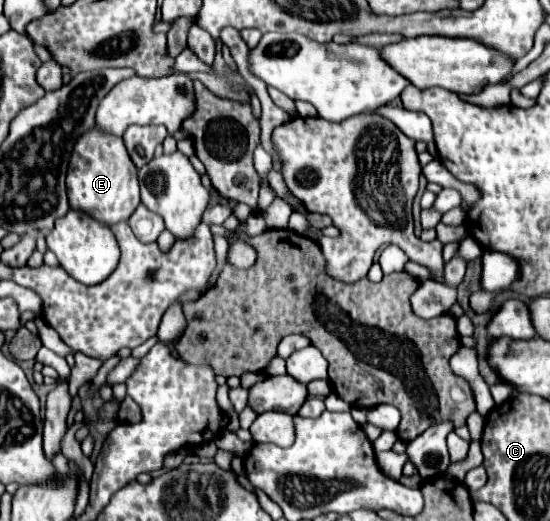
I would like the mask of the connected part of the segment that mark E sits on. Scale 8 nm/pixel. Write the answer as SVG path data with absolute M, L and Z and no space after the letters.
M92 129L86 137L78 139L78 145L70 157L66 185L70 207L102 221L104 225L128 221L140 205L138 169L130 161L126 147L122 145L122 137L110 137L106 133L98 133L98 129Z

